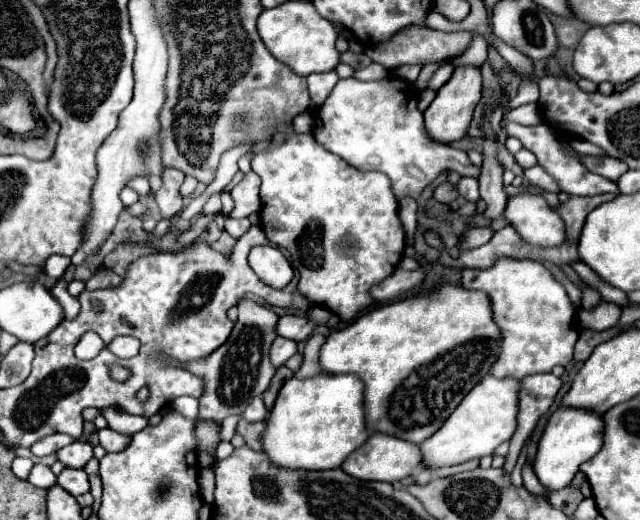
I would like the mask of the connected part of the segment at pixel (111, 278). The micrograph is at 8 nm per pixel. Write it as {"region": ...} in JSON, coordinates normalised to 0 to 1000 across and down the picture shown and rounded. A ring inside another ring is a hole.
{"region":[[[158,512],[155,523],[142,538],[136,538],[133,550],[136,550],[136,558],[152,558],[152,554],[180,554],[186,546],[189,546],[189,535],[180,523]]]}

